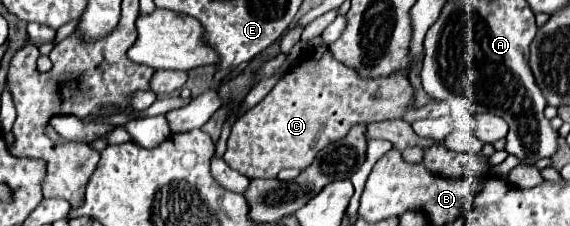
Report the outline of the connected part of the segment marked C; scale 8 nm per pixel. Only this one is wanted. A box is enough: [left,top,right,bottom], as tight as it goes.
[223,51,419,179]

